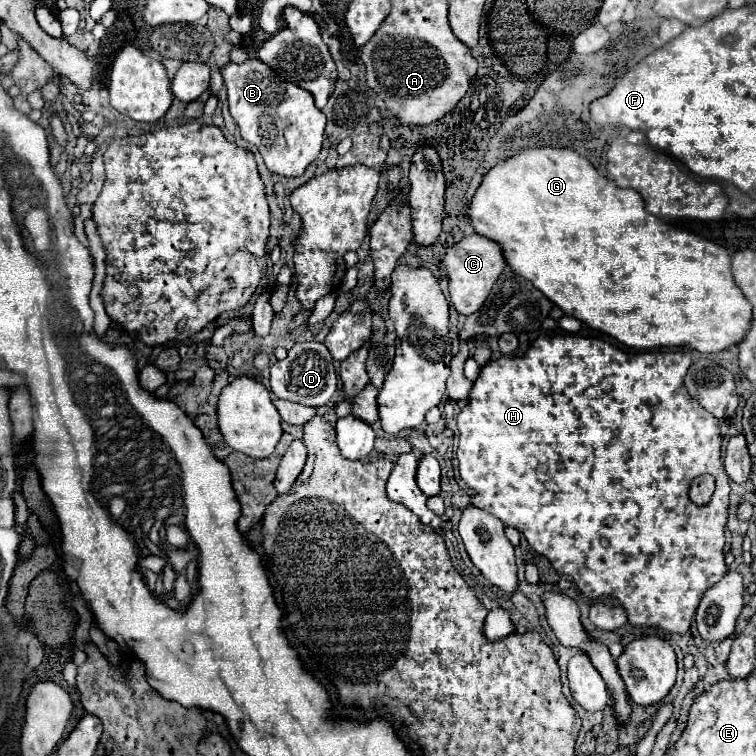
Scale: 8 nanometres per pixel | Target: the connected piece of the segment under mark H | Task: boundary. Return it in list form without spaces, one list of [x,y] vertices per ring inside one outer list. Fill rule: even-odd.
[[[543,334],[521,357],[499,357],[481,367],[479,377],[469,393],[469,403],[457,415],[459,429],[459,473],[461,479],[477,491],[473,503],[491,515],[497,515],[505,525],[521,531],[529,545],[545,555],[559,575],[571,577],[579,591],[587,597],[615,595],[629,615],[631,625],[657,625],[665,631],[687,633],[697,611],[699,599],[707,587],[713,587],[727,573],[723,545],[725,545],[725,523],[729,505],[729,479],[721,465],[721,431],[717,419],[707,413],[683,385],[683,377],[691,365],[689,351],[637,351],[625,353],[607,341],[581,337],[579,334]],[[709,473],[715,477],[717,489],[705,507],[697,507],[689,501],[689,485],[697,475]]]

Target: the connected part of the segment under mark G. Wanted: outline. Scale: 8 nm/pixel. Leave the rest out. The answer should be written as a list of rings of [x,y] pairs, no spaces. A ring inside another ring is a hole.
[[[525,149],[501,161],[475,191],[469,217],[479,235],[501,245],[507,265],[517,275],[531,279],[565,315],[581,319],[627,347],[685,347],[717,353],[741,343],[751,327],[753,307],[733,279],[731,255],[725,247],[669,227],[663,219],[657,221],[645,211],[637,191],[617,187],[571,149]]]

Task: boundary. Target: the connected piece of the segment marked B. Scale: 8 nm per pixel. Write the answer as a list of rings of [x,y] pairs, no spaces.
[[[259,59],[247,63],[227,63],[223,81],[229,93],[229,111],[239,125],[241,137],[255,145],[271,173],[299,177],[305,167],[319,157],[325,131],[325,115],[315,107],[311,93],[279,77]]]

